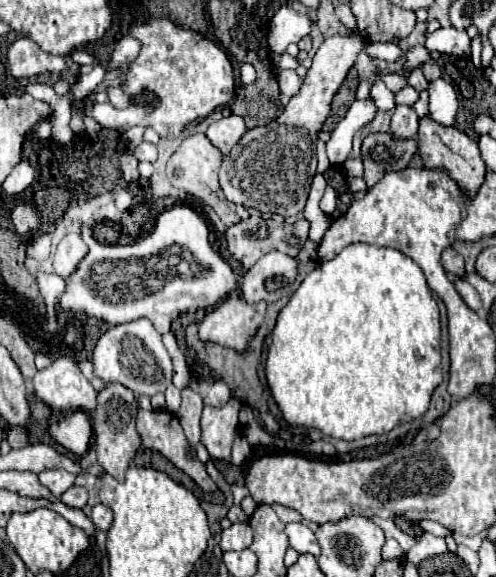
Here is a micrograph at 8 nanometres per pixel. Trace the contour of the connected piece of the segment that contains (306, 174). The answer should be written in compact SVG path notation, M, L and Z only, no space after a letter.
M359 34L327 38L313 56L313 66L303 78L299 92L291 96L283 114L267 126L247 130L229 156L223 158L223 166L219 170L219 184L229 202L281 216L297 216L303 212L317 168L315 150L319 132L331 114L333 96L341 88L363 46L365 40Z

